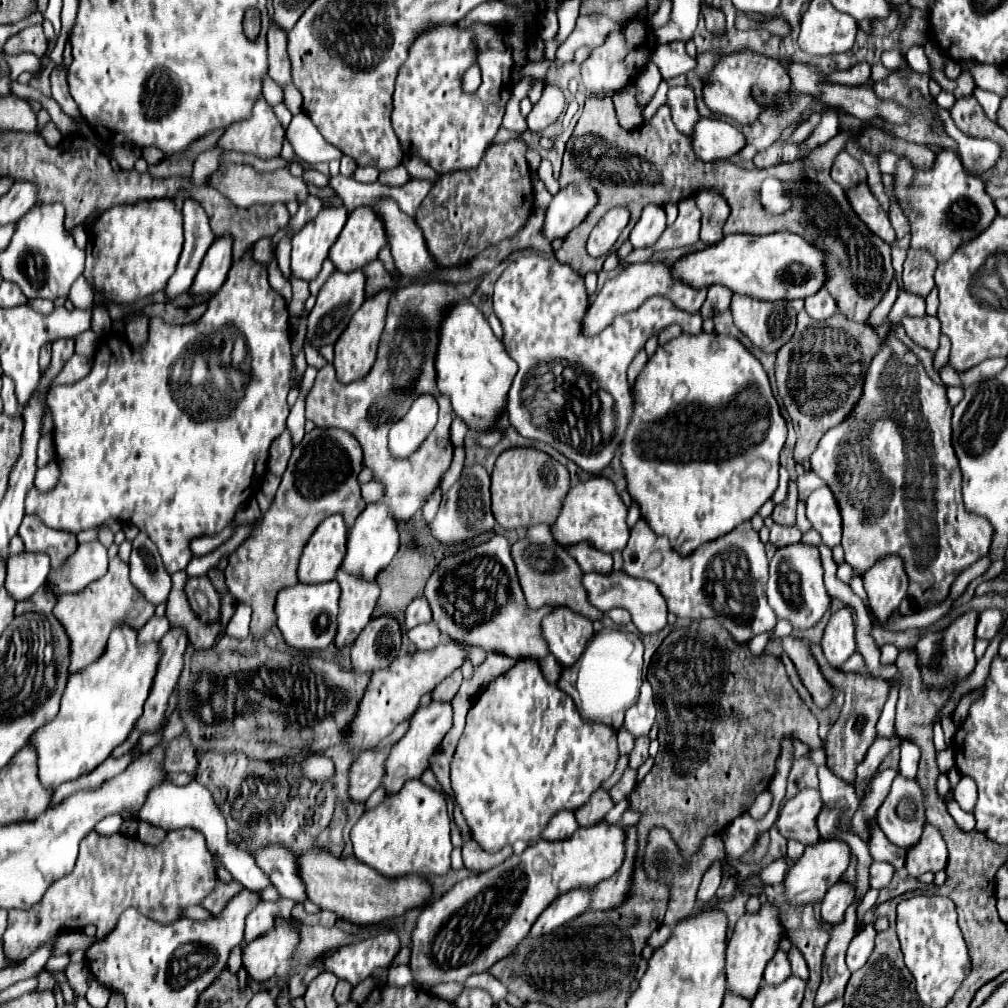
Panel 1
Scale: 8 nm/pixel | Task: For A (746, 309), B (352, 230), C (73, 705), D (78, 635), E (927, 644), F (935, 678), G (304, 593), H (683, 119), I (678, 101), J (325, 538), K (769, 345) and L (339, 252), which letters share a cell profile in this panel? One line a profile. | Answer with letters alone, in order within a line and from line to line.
A K
B L
C
D
E F
G
H I
J

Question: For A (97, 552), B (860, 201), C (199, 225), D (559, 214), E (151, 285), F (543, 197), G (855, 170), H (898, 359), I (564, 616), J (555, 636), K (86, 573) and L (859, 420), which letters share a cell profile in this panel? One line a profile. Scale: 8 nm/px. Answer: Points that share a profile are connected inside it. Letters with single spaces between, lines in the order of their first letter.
A K
B
C
D
E
F
G
H L
I J

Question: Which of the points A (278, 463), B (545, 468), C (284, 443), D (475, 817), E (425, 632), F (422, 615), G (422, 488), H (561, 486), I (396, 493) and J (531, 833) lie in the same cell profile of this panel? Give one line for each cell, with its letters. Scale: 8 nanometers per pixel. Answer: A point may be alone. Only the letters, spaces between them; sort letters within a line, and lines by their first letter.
A C
B H
D J
E
F
G I

